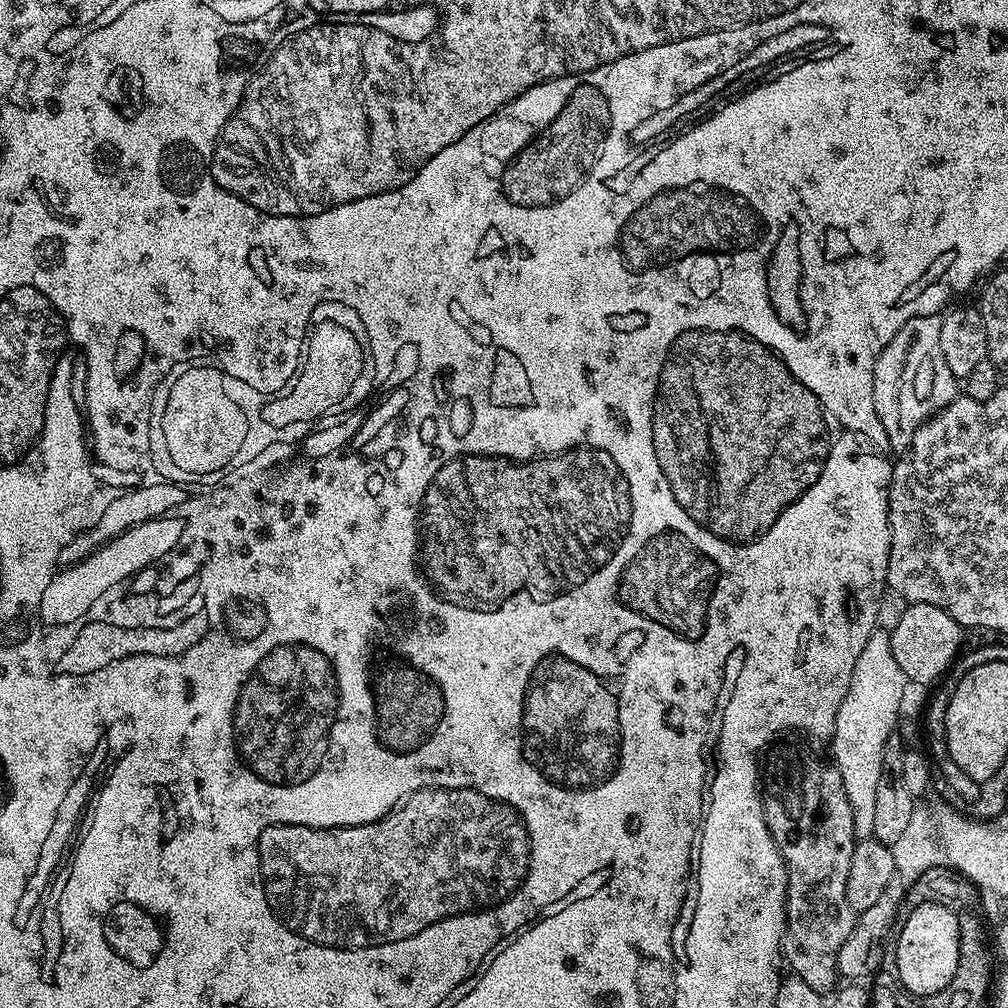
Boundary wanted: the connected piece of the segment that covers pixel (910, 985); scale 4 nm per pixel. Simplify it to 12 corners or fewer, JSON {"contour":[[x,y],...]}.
{"contour":[[917,904],[896,936],[896,976],[938,994],[960,965],[960,917]]}

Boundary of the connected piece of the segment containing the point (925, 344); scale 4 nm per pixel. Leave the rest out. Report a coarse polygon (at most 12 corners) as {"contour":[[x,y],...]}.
{"contour":[[915,316],[874,366],[874,410],[903,454],[958,395],[942,319]]}

